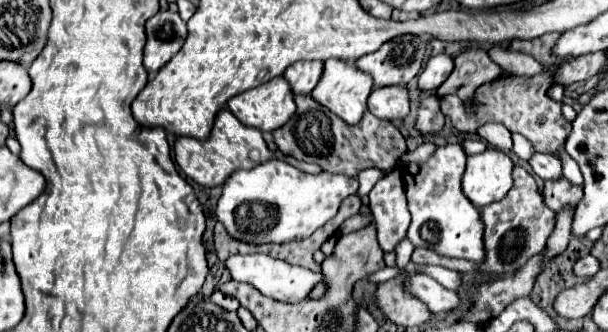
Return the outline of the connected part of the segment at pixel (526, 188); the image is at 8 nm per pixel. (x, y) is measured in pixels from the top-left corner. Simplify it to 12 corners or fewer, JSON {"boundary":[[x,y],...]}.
{"boundary":[[513,168],[513,188],[479,208],[481,264],[415,248],[411,262],[505,276],[545,248],[555,212],[535,178]]}

